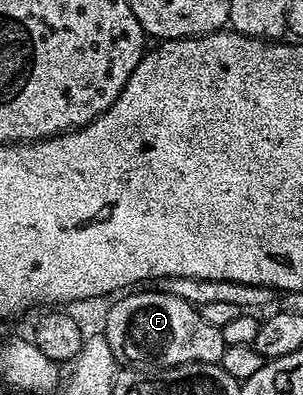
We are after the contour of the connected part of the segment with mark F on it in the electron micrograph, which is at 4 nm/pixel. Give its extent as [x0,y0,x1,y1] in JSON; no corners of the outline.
[101,287,225,371]

